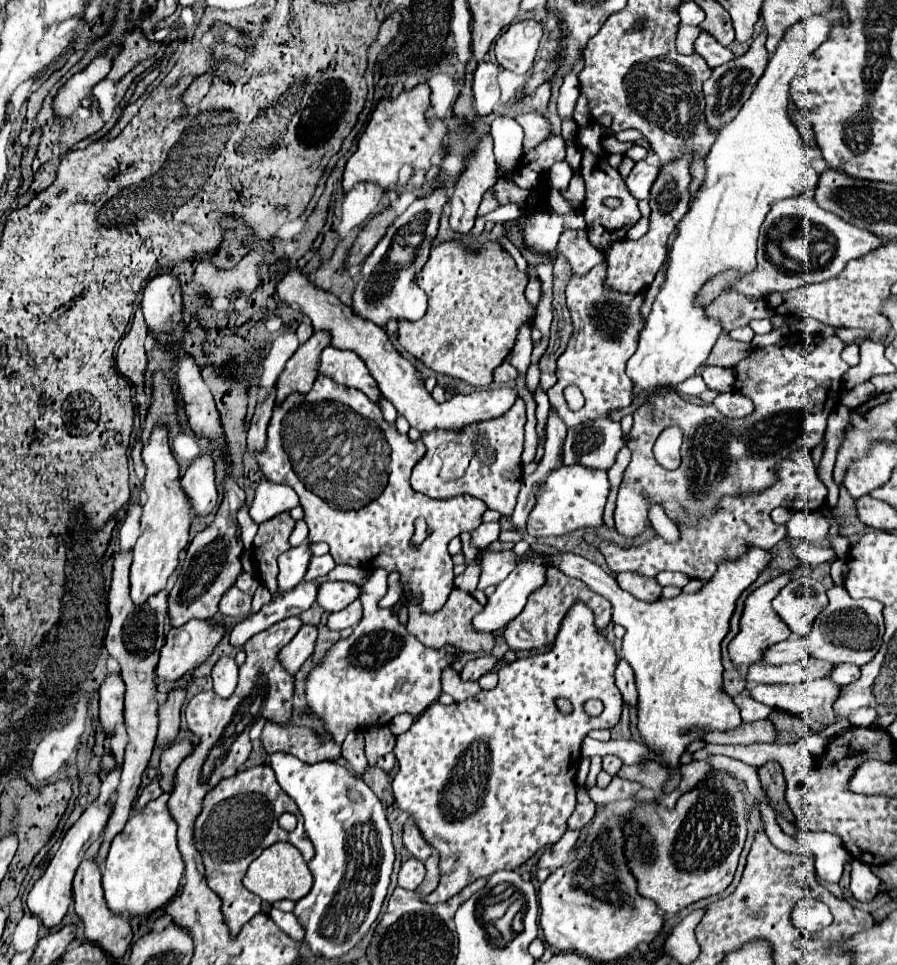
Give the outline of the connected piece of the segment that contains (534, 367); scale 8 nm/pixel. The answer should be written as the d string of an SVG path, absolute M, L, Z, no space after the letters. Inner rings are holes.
M535 361L535 363L531 363L531 367L529 367L529 371L527 371L527 387L529 387L531 391L535 391L535 387L539 385L539 375L541 375L539 361Z

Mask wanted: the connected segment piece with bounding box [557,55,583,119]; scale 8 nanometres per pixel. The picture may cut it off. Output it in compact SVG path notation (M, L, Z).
M583 55L581 59L573 65L573 69L565 75L565 81L561 85L561 91L559 91L559 101L557 101L557 107L559 107L559 115L563 119L571 117L573 115L573 107L575 107L575 101L579 97L579 73L583 71Z

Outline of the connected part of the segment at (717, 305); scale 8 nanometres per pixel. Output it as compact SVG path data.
M735 291L719 295L709 305L709 313L723 323L725 331L749 325L749 321L753 321L753 319L765 319L765 317L773 315L771 309L767 307L767 301L763 301L763 299L751 301L749 297L735 293Z

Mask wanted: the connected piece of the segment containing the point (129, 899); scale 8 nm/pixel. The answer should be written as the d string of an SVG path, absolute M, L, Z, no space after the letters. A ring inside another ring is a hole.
M169 793L147 803L147 807L135 813L123 831L113 839L105 869L103 869L103 889L107 905L113 913L149 915L159 911L177 893L183 879L183 859L177 849L177 823L167 809Z

